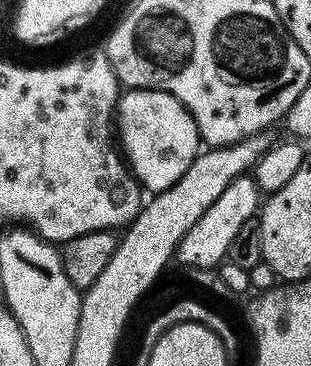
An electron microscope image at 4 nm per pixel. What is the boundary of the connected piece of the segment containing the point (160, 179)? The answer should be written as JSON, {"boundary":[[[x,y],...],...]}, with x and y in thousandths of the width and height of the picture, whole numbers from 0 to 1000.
{"boundary":[[[412,243],[379,279],[370,339],[379,344],[379,385],[392,399],[395,426],[434,486],[479,530],[498,533],[534,522],[624,448],[650,415],[643,361],[611,314],[611,303],[559,260],[518,243]]]}

